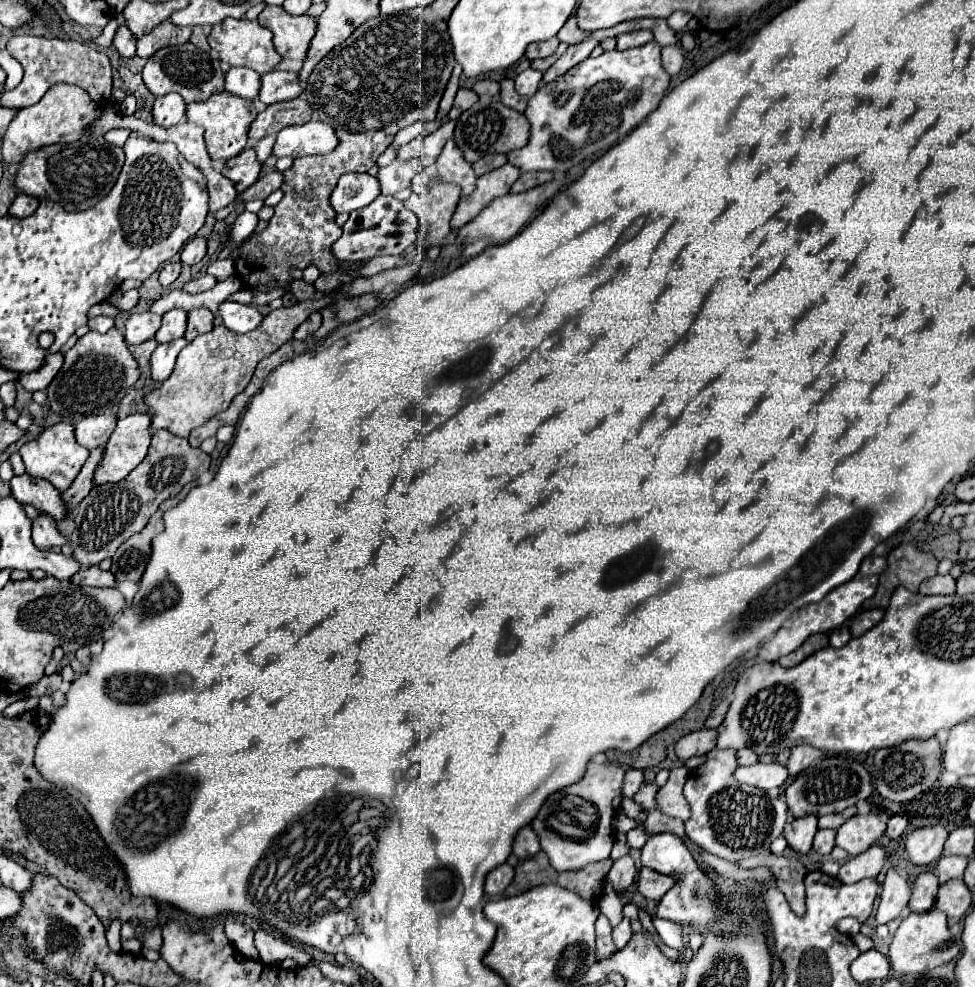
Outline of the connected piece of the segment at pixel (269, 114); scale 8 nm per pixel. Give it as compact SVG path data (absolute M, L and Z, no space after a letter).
M291 99L285 103L273 103L261 111L249 129L251 143L263 139L265 135L275 135L279 129L295 123L307 123L313 115L313 109L303 99Z

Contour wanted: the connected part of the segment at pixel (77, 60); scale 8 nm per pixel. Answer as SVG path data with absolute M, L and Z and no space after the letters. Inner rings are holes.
M13 35L7 41L7 51L11 57L15 57L23 69L23 81L1 95L3 107L15 107L19 109L21 103L37 103L51 85L55 83L73 83L83 87L95 101L109 101L111 97L111 63L107 55L97 51L91 45L77 43L77 41L61 41L61 39L43 39L43 37L31 37L31 35Z

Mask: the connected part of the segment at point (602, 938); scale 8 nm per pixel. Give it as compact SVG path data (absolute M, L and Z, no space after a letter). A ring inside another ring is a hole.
M599 915L595 923L596 932L596 960L601 961L615 955L615 943L611 939L611 925L605 915Z

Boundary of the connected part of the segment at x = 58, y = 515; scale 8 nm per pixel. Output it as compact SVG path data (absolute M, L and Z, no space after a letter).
M27 473L11 479L11 493L23 505L33 505L39 511L51 515L55 521L69 519L61 493L43 479L33 479Z

